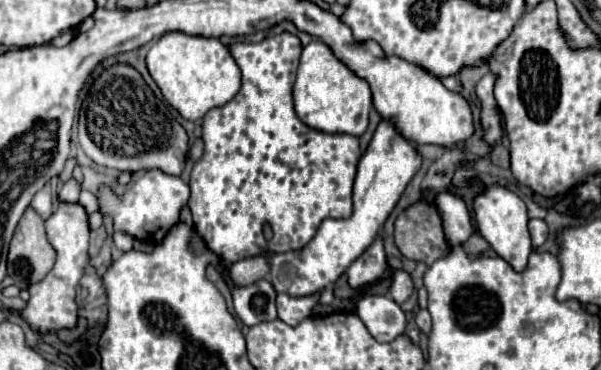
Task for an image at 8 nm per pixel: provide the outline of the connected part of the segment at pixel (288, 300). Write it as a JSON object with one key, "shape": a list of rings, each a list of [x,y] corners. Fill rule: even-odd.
{"shape":[[[280,293],[276,297],[276,309],[278,309],[278,319],[282,319],[288,325],[298,325],[302,319],[312,315],[312,307],[318,301],[318,293],[310,297],[290,297],[286,293]]]}

